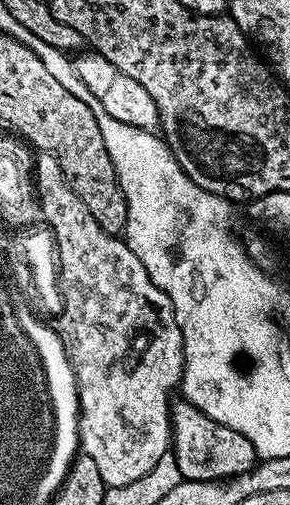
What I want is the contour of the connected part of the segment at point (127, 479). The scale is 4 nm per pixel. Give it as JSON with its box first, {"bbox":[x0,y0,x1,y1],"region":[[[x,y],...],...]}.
{"bbox":[34,153,184,489],"region":[[[40,153],[34,162],[38,164],[41,171],[44,209],[48,217],[51,218],[52,224],[55,225],[60,239],[59,245],[56,246],[59,258],[58,284],[59,296],[62,298],[62,304],[64,303],[64,310],[61,311],[60,322],[54,325],[54,329],[55,332],[56,329],[60,332],[57,333],[59,340],[70,359],[72,370],[76,376],[76,386],[80,396],[80,449],[86,455],[90,455],[90,459],[94,459],[94,464],[98,467],[98,475],[102,475],[107,488],[121,489],[138,479],[142,479],[142,475],[146,475],[156,465],[161,464],[169,452],[172,440],[172,402],[174,400],[172,392],[175,389],[177,392],[184,375],[184,340],[180,334],[180,325],[176,321],[176,312],[170,299],[152,282],[150,275],[146,275],[146,267],[142,267],[142,259],[138,259],[138,255],[134,255],[134,251],[130,251],[128,242],[119,236],[102,231],[102,227],[98,227],[98,219],[94,219],[94,215],[90,215],[90,211],[86,211],[86,203],[82,203],[82,199],[78,199],[78,195],[74,195],[74,191],[64,177],[62,167],[58,167],[58,163],[51,155]]]}

